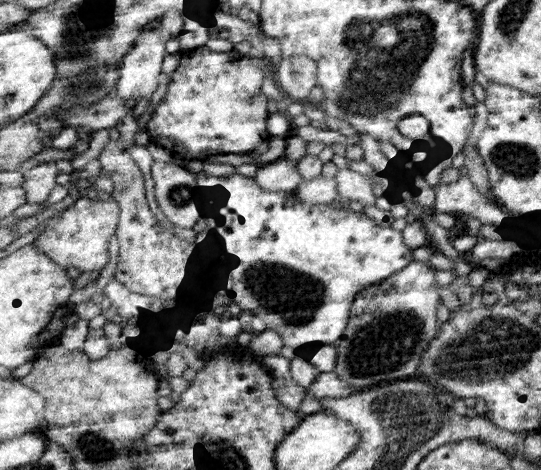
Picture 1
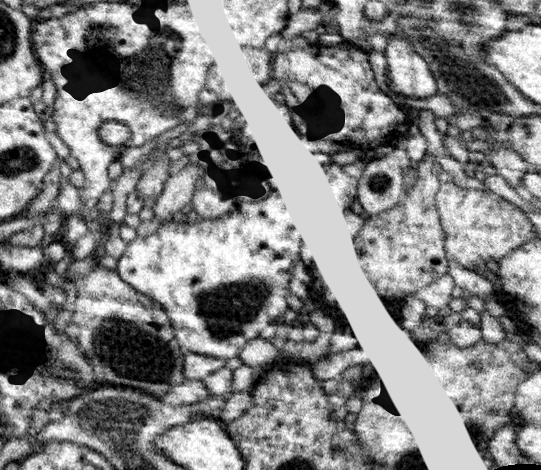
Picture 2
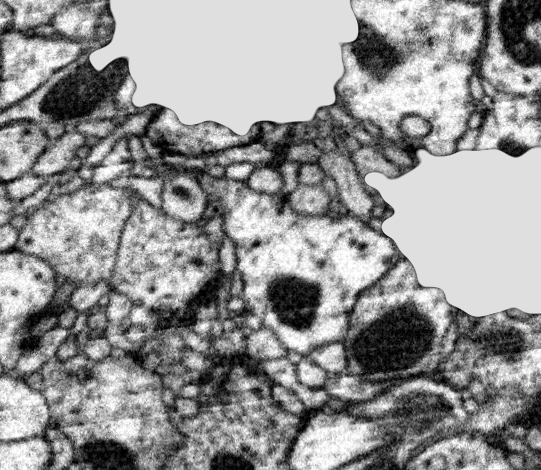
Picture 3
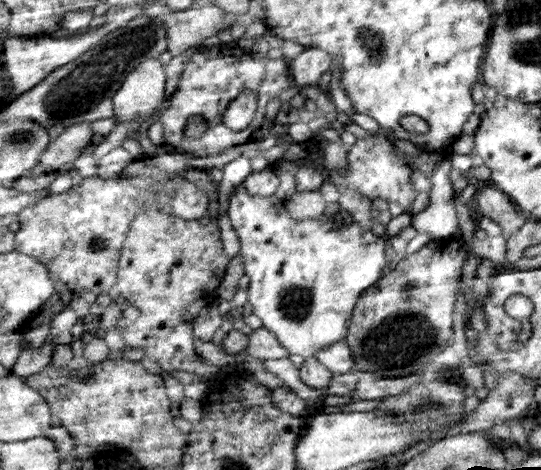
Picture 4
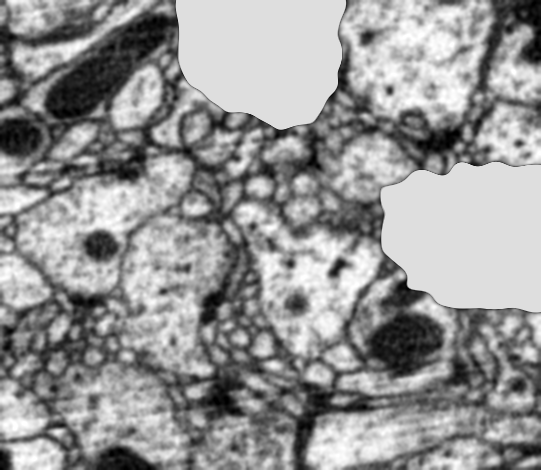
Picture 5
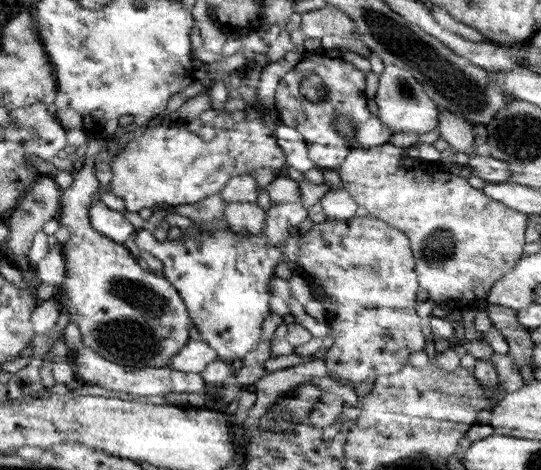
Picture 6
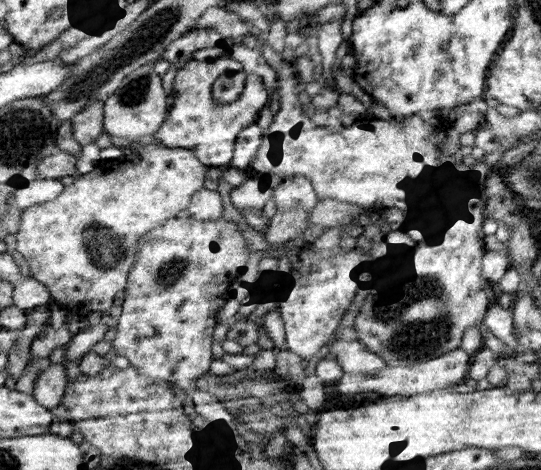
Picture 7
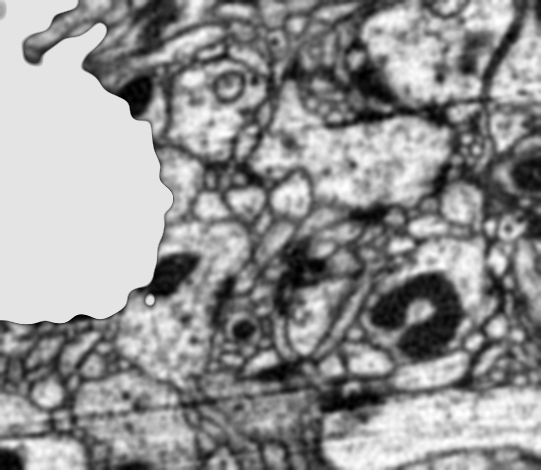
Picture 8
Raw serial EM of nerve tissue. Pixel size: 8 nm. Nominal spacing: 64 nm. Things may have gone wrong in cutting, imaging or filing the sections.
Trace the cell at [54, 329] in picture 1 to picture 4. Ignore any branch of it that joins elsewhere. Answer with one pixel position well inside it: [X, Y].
[20, 283]

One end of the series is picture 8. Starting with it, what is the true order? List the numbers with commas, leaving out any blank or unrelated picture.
8, 7, 6, 5, 4, 3, 2, 1

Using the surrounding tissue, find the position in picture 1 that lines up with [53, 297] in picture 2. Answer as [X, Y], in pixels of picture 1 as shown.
[466, 286]

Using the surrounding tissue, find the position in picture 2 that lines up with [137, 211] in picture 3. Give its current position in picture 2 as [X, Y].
[421, 201]

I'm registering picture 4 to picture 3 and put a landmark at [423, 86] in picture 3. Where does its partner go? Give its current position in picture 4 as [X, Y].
[423, 86]

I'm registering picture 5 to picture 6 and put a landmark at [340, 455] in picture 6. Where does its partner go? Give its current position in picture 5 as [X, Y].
[200, 455]

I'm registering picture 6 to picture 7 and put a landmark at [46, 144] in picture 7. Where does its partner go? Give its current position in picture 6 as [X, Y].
[494, 144]

